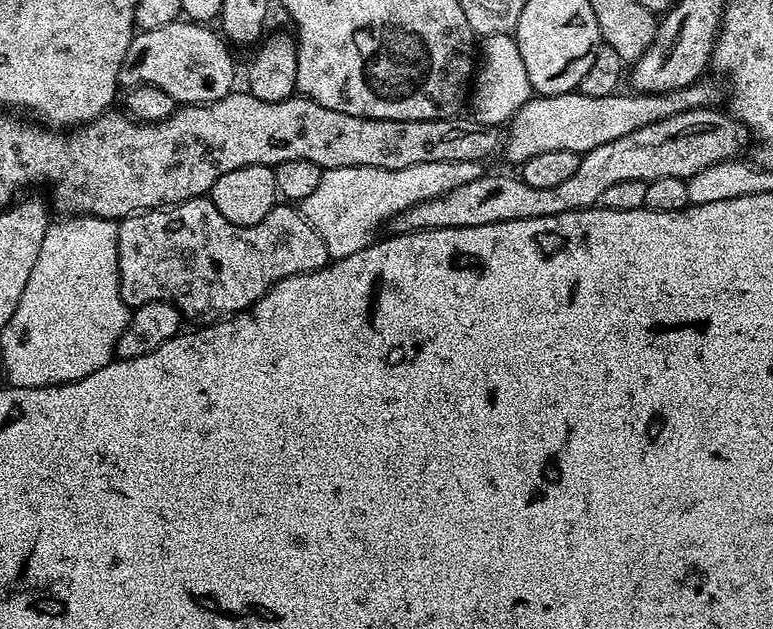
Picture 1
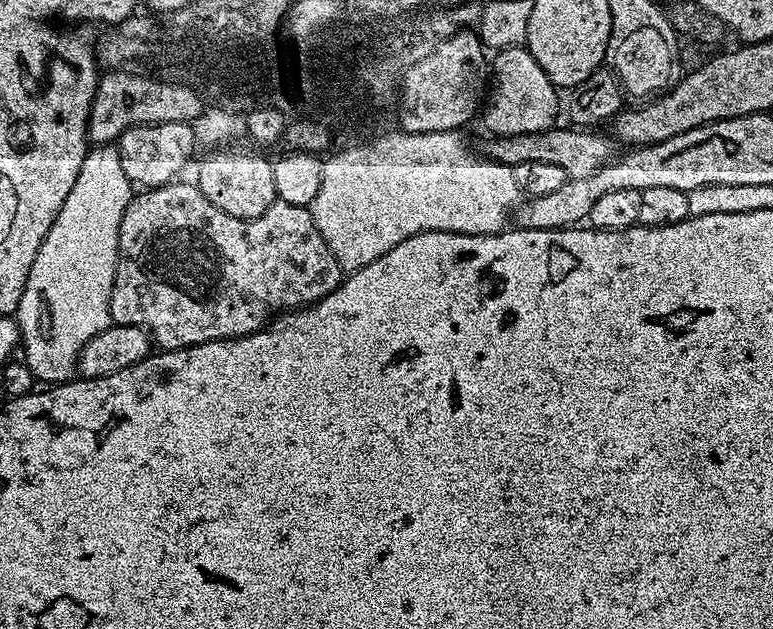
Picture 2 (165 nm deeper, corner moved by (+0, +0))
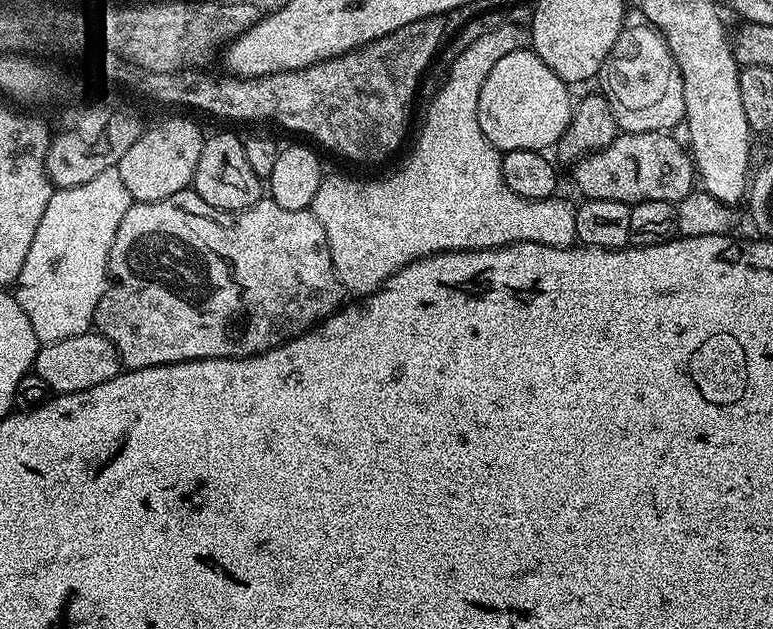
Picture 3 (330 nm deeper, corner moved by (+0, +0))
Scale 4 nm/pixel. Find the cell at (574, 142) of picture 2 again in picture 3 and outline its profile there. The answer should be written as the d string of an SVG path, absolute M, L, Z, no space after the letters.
M624 130L616 135L614 142L610 142L610 146L606 146L600 152L591 152L589 156L583 156L581 160L575 161L571 165L572 180L576 183L577 190L581 192L581 197L589 200L607 198L609 202L630 205L659 200L665 200L674 205L679 204L682 198L686 198L694 191L698 177L689 149L681 141L680 145L674 137L667 136L668 134L664 130L659 132Z

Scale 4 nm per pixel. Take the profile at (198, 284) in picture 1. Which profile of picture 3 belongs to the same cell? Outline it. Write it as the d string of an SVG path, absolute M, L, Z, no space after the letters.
M185 190L178 194L170 194L170 198L162 198L158 202L133 202L126 210L110 246L108 285L96 307L94 328L111 342L114 350L118 350L120 363L128 370L177 364L187 360L243 360L246 356L269 352L287 340L293 340L295 336L317 327L321 320L341 307L345 296L344 289L340 287L340 280L336 277L334 262L330 258L326 230L322 230L322 222L318 222L318 218L309 209L282 210L282 206L278 206L270 198L261 198L257 204L252 204L241 212L227 212L210 206L210 202L202 202L202 198L194 190Z

